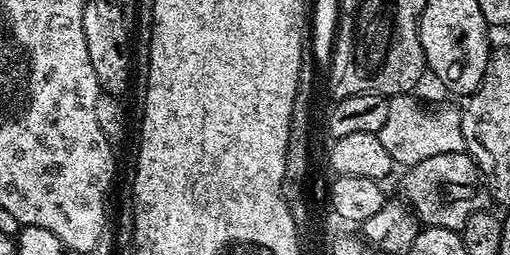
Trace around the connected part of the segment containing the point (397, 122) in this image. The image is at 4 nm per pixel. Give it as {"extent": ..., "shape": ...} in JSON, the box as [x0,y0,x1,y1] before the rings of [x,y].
{"extent":[379,95,466,168],"shape":[[[393,95],[388,102],[386,122],[382,125],[379,137],[386,153],[397,165],[410,168],[427,157],[440,153],[460,152],[466,148],[462,135],[461,112],[456,108],[442,107],[432,111],[424,109],[413,96]]]}

